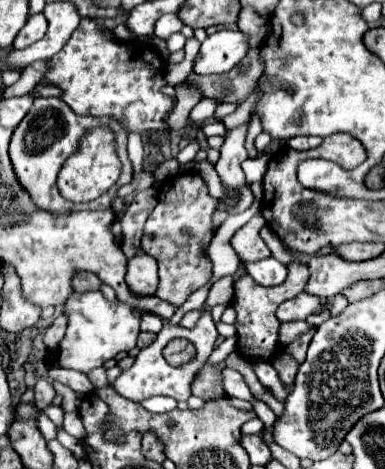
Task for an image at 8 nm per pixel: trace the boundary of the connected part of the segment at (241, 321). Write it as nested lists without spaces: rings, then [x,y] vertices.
[[[290,263],[288,265],[288,279],[278,287],[264,287],[254,283],[250,277],[240,277],[234,283],[234,299],[232,307],[238,313],[236,319],[236,331],[238,331],[238,351],[246,355],[248,359],[272,359],[278,349],[278,327],[280,321],[276,319],[276,309],[282,301],[296,297],[300,291],[304,291],[304,285],[308,281],[310,273],[306,265]]]

